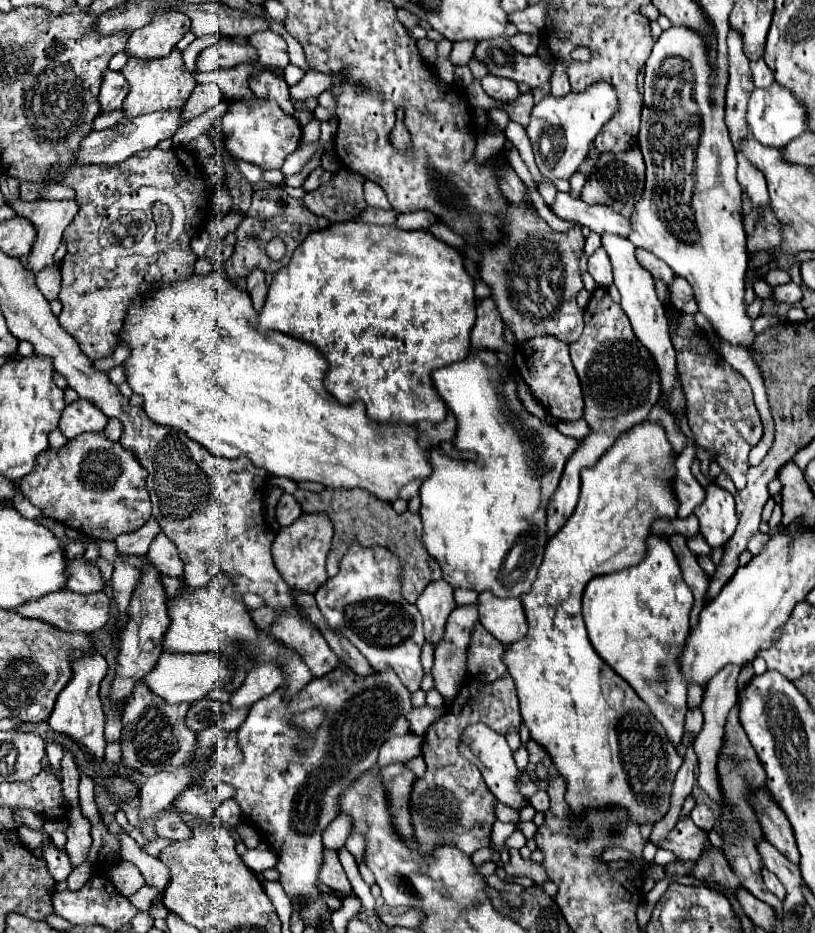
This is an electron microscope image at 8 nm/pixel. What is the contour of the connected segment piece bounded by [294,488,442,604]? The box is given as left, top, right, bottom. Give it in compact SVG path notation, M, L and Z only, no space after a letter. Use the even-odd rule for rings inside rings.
M328 488L328 490L324 490L324 494L314 494L308 490L296 490L294 496L298 498L298 502L306 514L314 514L314 512L326 514L334 526L334 540L332 540L332 548L330 548L328 560L326 560L328 578L336 576L340 556L346 552L348 544L352 542L352 536L360 538L360 532L362 532L362 544L380 544L380 546L392 548L392 552L396 552L396 556L400 556L400 562L404 564L404 598L408 602L414 604L416 598L422 594L422 590L432 580L442 578L440 564L424 548L422 518L418 512L406 510L402 514L396 514L388 502L376 498L374 494L370 494L362 488L354 488L354 490Z

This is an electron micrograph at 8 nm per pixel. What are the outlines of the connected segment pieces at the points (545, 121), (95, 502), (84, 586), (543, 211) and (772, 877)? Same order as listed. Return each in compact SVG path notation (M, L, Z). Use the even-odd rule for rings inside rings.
M596 82L588 86L584 92L570 92L568 96L556 98L552 94L544 96L540 102L534 104L530 122L526 126L526 132L530 136L536 164L546 180L554 178L570 178L580 164L586 160L590 148L594 146L594 138L602 130L602 126L612 120L612 116L618 112L618 94L612 84Z
M90 432L68 440L60 450L48 448L42 452L34 470L18 486L44 516L84 536L114 540L118 534L134 532L148 522L150 498L146 492L146 476L146 470L128 448L108 440L104 432Z
M68 558L66 588L80 594L98 592L104 588L104 580L100 576L98 566L88 564L86 558Z
M534 192L532 194L532 200L536 200L536 208L538 208L538 212L540 212L540 216L554 228L554 230L560 230L560 232L564 232L564 230L568 230L570 226L572 226L572 222L566 222L566 220L562 220L562 218L558 218L546 204L544 204L544 200L542 200L542 196L538 194L538 192Z
M762 868L762 876L764 876L764 884L766 884L766 888L768 888L772 894L776 894L780 900L784 900L784 896L786 896L786 888L784 888L784 884L778 880L778 876L776 876L774 872L770 872L768 868Z

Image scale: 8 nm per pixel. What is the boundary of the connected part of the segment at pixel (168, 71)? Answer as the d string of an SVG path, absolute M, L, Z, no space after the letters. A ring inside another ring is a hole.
M174 48L168 56L164 58L152 58L152 60L142 60L142 58L128 58L126 66L120 70L124 78L128 80L130 92L124 100L124 112L128 118L140 116L140 114L150 114L154 110L166 110L166 108L180 108L186 104L192 88L196 86L194 74L184 70L182 54L178 48Z

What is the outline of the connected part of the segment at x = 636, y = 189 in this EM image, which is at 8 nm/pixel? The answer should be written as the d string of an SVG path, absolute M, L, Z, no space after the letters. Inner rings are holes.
M638 146L612 154L612 152L604 152L600 154L594 172L590 174L586 186L582 188L582 200L586 204L602 204L602 206L610 206L612 210L620 212L622 216L632 216L636 202L642 198L644 192L644 160L642 160L642 152Z

